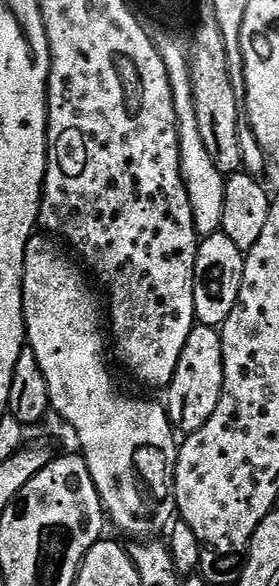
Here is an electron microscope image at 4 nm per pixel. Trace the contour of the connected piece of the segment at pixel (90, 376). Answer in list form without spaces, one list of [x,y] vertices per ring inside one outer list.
[[[34,234],[30,236],[27,242],[27,250],[25,251],[25,273],[23,274],[23,314],[25,315],[25,339],[27,346],[34,351],[35,358],[39,362],[39,368],[43,372],[43,377],[46,379],[47,390],[50,394],[50,409],[54,413],[57,411],[73,427],[73,432],[77,435],[78,442],[81,443],[81,448],[79,448],[80,455],[85,457],[87,470],[91,470],[91,478],[95,482],[97,493],[101,499],[101,505],[105,507],[106,517],[111,521],[112,527],[114,524],[119,531],[133,536],[129,538],[153,538],[158,535],[157,531],[165,523],[164,528],[174,519],[177,511],[177,500],[173,497],[173,469],[177,463],[179,440],[175,435],[173,423],[169,421],[169,413],[164,403],[156,404],[153,400],[140,400],[137,396],[124,396],[123,393],[117,392],[117,384],[113,381],[113,376],[109,373],[108,366],[105,365],[107,340],[106,337],[104,340],[100,336],[101,320],[103,324],[102,309],[101,312],[97,309],[97,300],[93,297],[93,292],[89,289],[89,284],[85,281],[85,276],[73,265],[72,259],[74,260],[74,257],[56,239],[50,238],[45,234]]]

